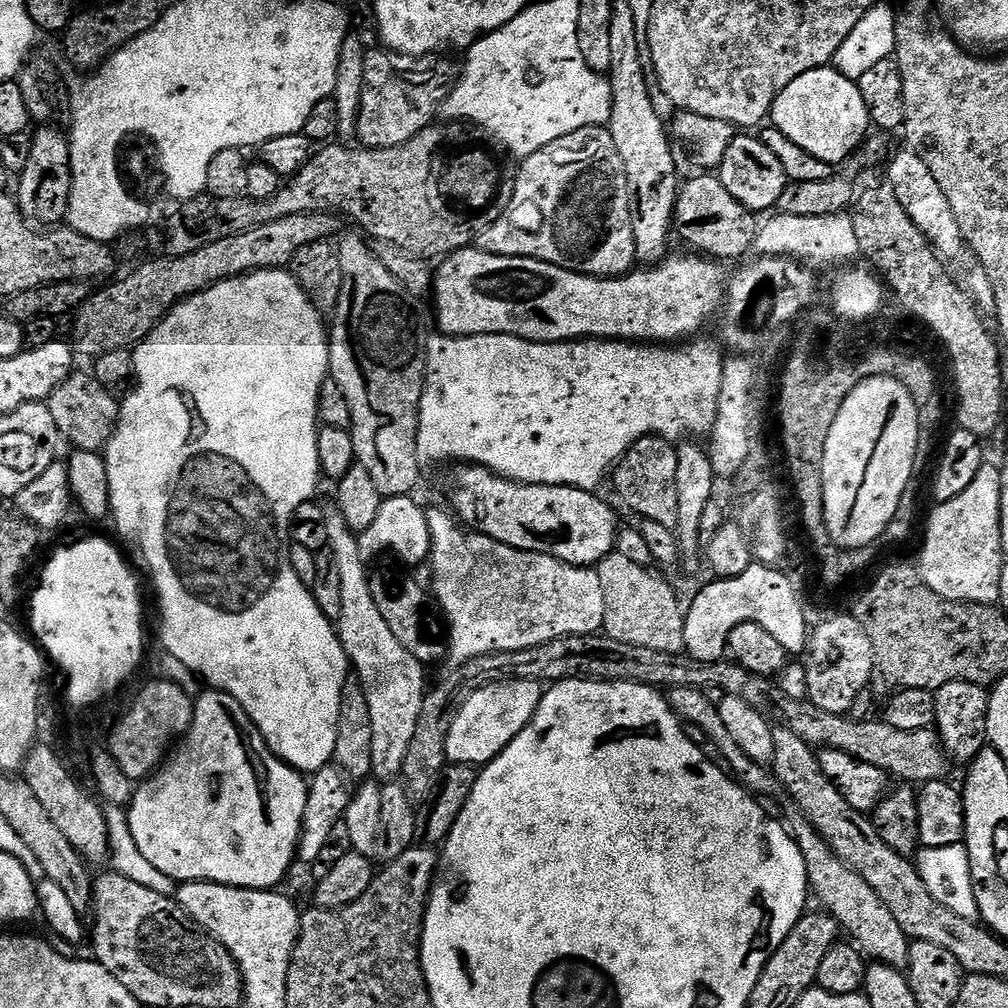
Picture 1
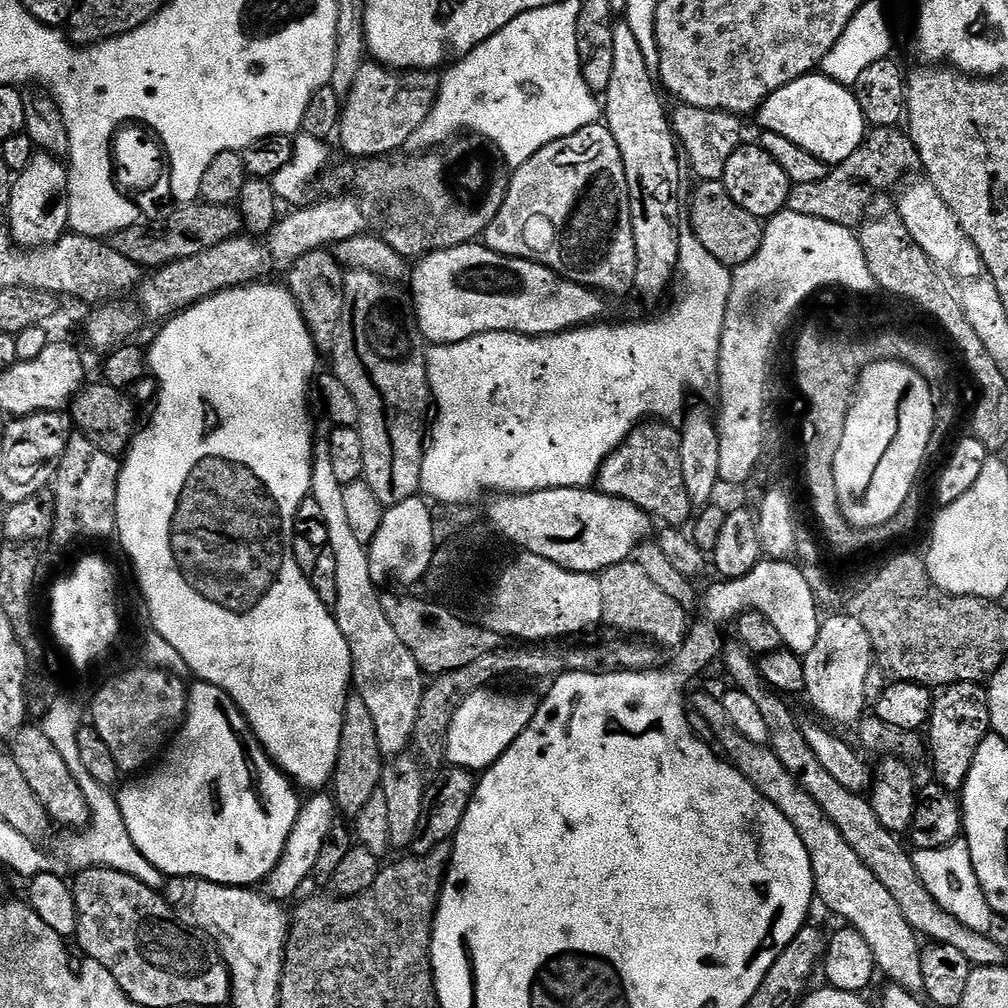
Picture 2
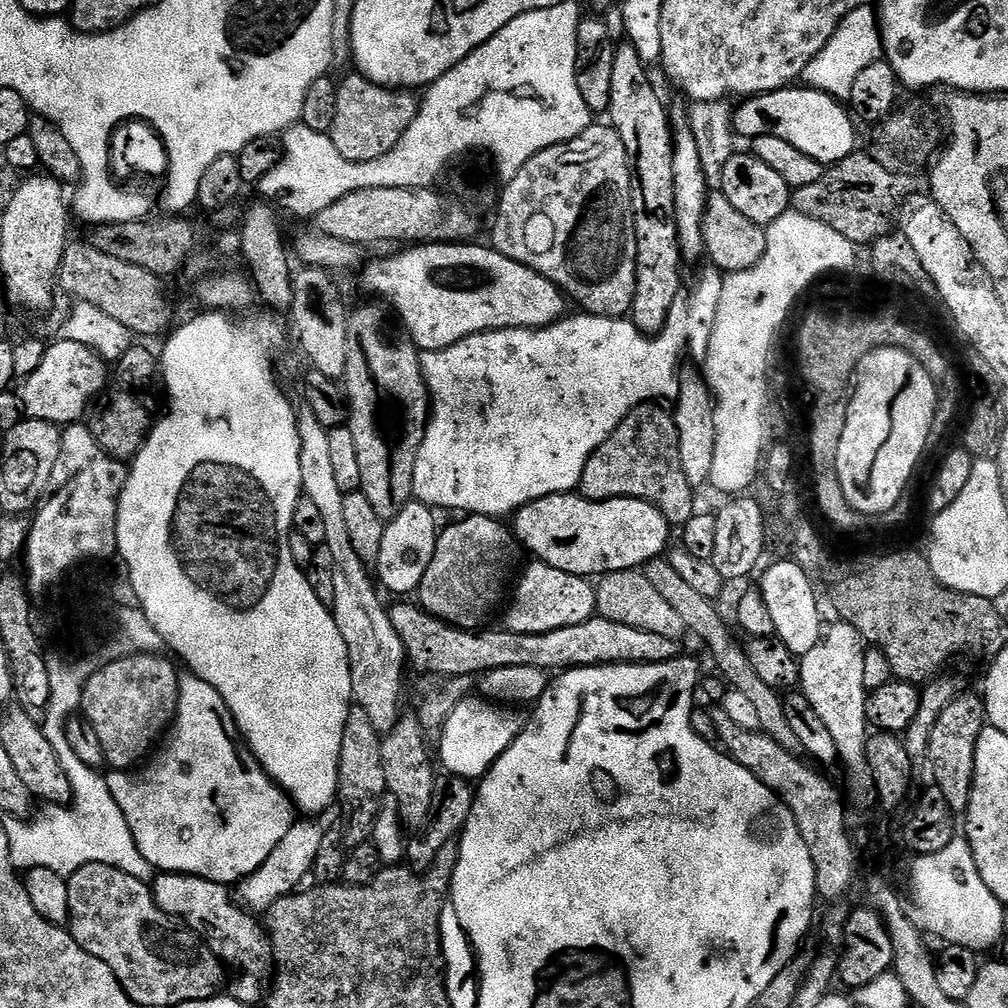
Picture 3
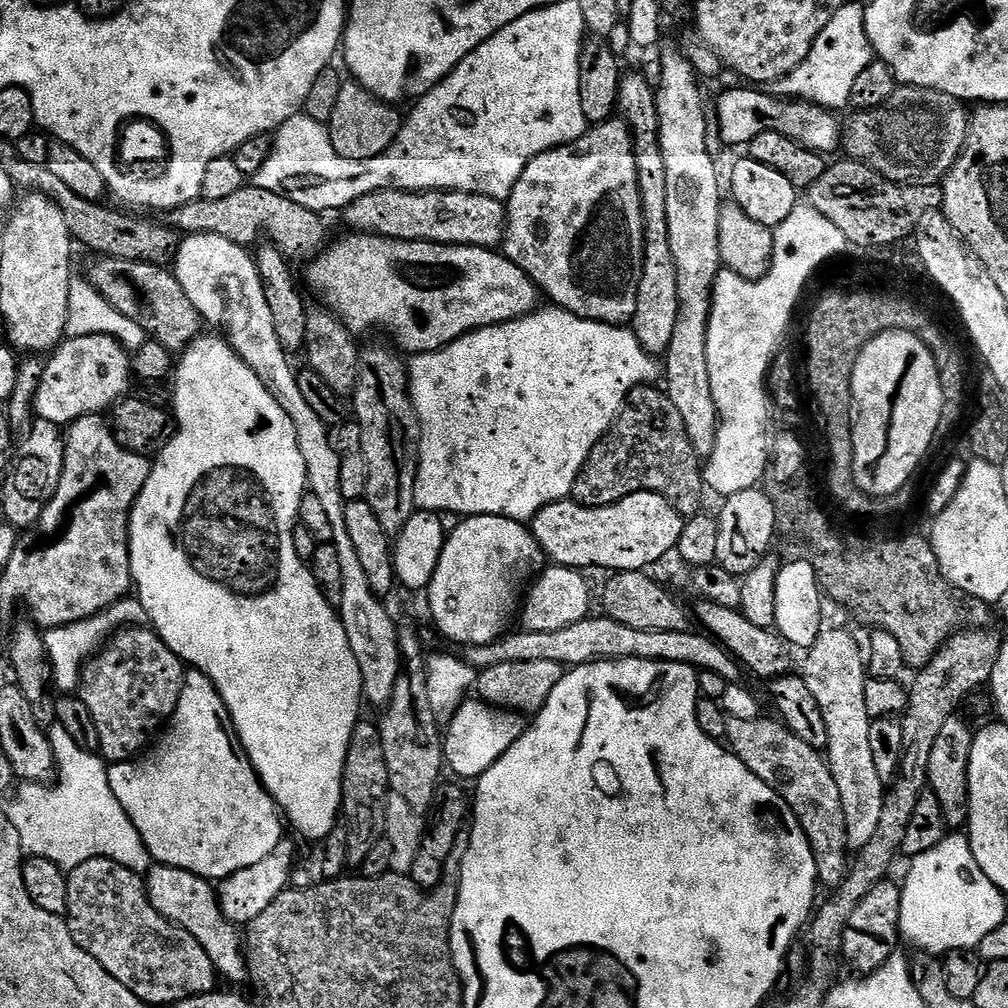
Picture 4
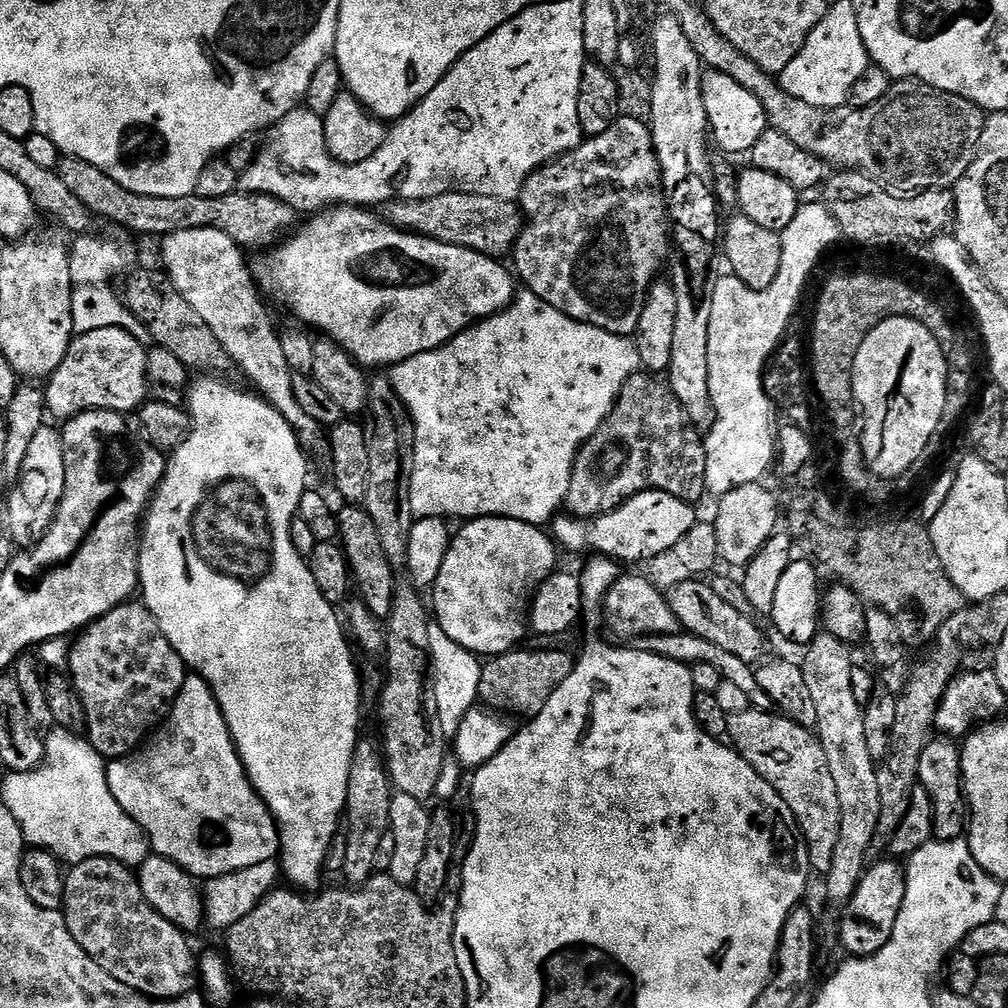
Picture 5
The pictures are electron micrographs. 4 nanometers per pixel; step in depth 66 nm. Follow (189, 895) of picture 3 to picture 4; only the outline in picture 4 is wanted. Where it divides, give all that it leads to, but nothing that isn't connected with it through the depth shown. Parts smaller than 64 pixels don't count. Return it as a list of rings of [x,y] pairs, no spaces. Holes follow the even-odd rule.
[[[153,863],[146,873],[150,906],[162,914],[171,924],[177,924],[186,934],[194,934],[198,942],[210,954],[210,962],[214,962],[217,973],[224,976],[232,984],[248,984],[248,957],[242,947],[242,932],[237,925],[231,924],[222,914],[220,898],[213,881],[194,874],[190,870],[182,870],[178,866]]]

